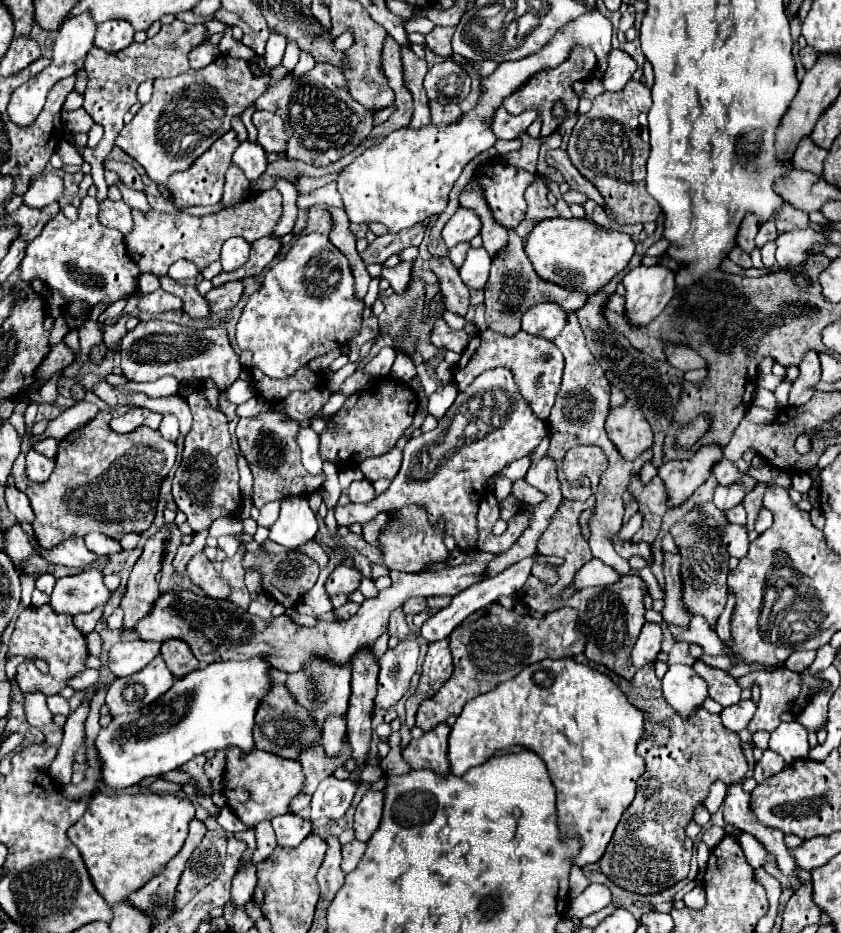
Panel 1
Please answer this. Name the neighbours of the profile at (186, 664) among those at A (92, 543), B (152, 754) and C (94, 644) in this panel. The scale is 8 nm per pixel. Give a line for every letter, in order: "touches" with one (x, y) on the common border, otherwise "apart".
A: apart
B: touches (189, 672)
C: apart

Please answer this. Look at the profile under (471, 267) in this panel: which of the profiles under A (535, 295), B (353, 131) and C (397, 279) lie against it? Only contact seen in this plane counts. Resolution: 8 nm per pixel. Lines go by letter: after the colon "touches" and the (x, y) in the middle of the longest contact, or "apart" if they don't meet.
A: touches (489, 270)
B: apart
C: apart

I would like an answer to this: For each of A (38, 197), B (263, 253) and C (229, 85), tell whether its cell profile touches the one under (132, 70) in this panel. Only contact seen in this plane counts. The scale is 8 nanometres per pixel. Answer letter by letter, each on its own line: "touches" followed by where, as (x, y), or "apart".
A: apart
B: apart
C: touches (171, 76)

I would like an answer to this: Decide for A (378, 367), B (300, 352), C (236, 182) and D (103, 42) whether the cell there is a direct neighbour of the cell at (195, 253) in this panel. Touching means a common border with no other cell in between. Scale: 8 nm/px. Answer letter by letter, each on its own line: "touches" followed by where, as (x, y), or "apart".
A: apart
B: apart
C: touches (239, 203)
D: apart

